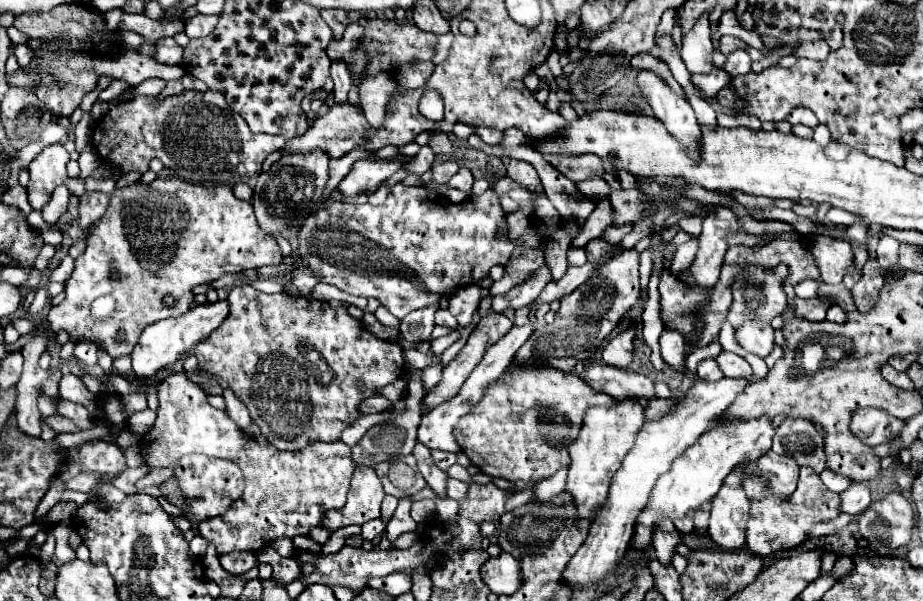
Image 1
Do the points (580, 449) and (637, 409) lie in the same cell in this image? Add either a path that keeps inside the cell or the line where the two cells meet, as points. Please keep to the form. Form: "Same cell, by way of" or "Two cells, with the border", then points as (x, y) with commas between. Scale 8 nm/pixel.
Same cell, by way of (600, 449)

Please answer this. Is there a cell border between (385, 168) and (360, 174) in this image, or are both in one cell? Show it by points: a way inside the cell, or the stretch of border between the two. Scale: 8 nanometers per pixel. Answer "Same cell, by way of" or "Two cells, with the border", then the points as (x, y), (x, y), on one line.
Same cell, by way of (373, 173)

